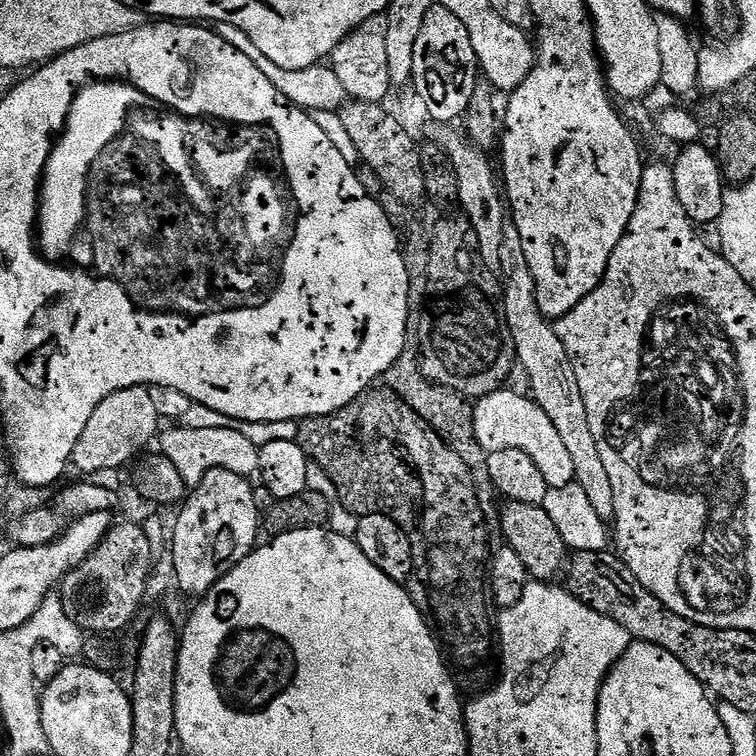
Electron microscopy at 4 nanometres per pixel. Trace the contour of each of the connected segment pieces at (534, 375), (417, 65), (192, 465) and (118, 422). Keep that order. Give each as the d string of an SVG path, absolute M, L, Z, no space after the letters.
M511 222L506 226L502 238L502 262L509 279L505 290L506 326L510 326L510 338L516 347L516 364L528 379L527 391L536 405L548 415L550 422L554 422L562 443L566 445L574 461L575 484L582 486L586 498L590 498L590 506L598 510L600 517L605 522L611 521L614 517L614 485L610 483L610 474L606 474L606 465L598 452L598 442L594 442L590 422L586 419L586 402L582 402L582 390L578 390L578 378L574 378L570 354L566 354L562 338L558 338L555 323L538 310L534 274L530 274L530 266L522 250L522 238L516 225Z
M437 2L430 14L426 14L422 34L418 34L418 42L414 42L412 84L425 110L440 124L459 121L470 102L477 99L476 76L478 80L474 45L470 43L470 34L466 34L466 26L462 26L455 14L450 14L450 10Z
M183 426L169 428L172 429L159 437L159 451L168 459L169 465L178 470L185 485L200 484L204 475L215 468L234 470L234 474L249 478L259 473L260 448L254 442L250 442L250 438L238 434L238 430L190 430Z
M147 387L118 390L102 401L94 414L90 414L90 422L86 422L86 430L82 430L78 446L74 446L71 467L85 474L111 468L123 469L124 464L131 465L143 453L140 451L152 439L152 443L157 439L160 427L162 421L158 410L154 410L154 402L150 399Z

